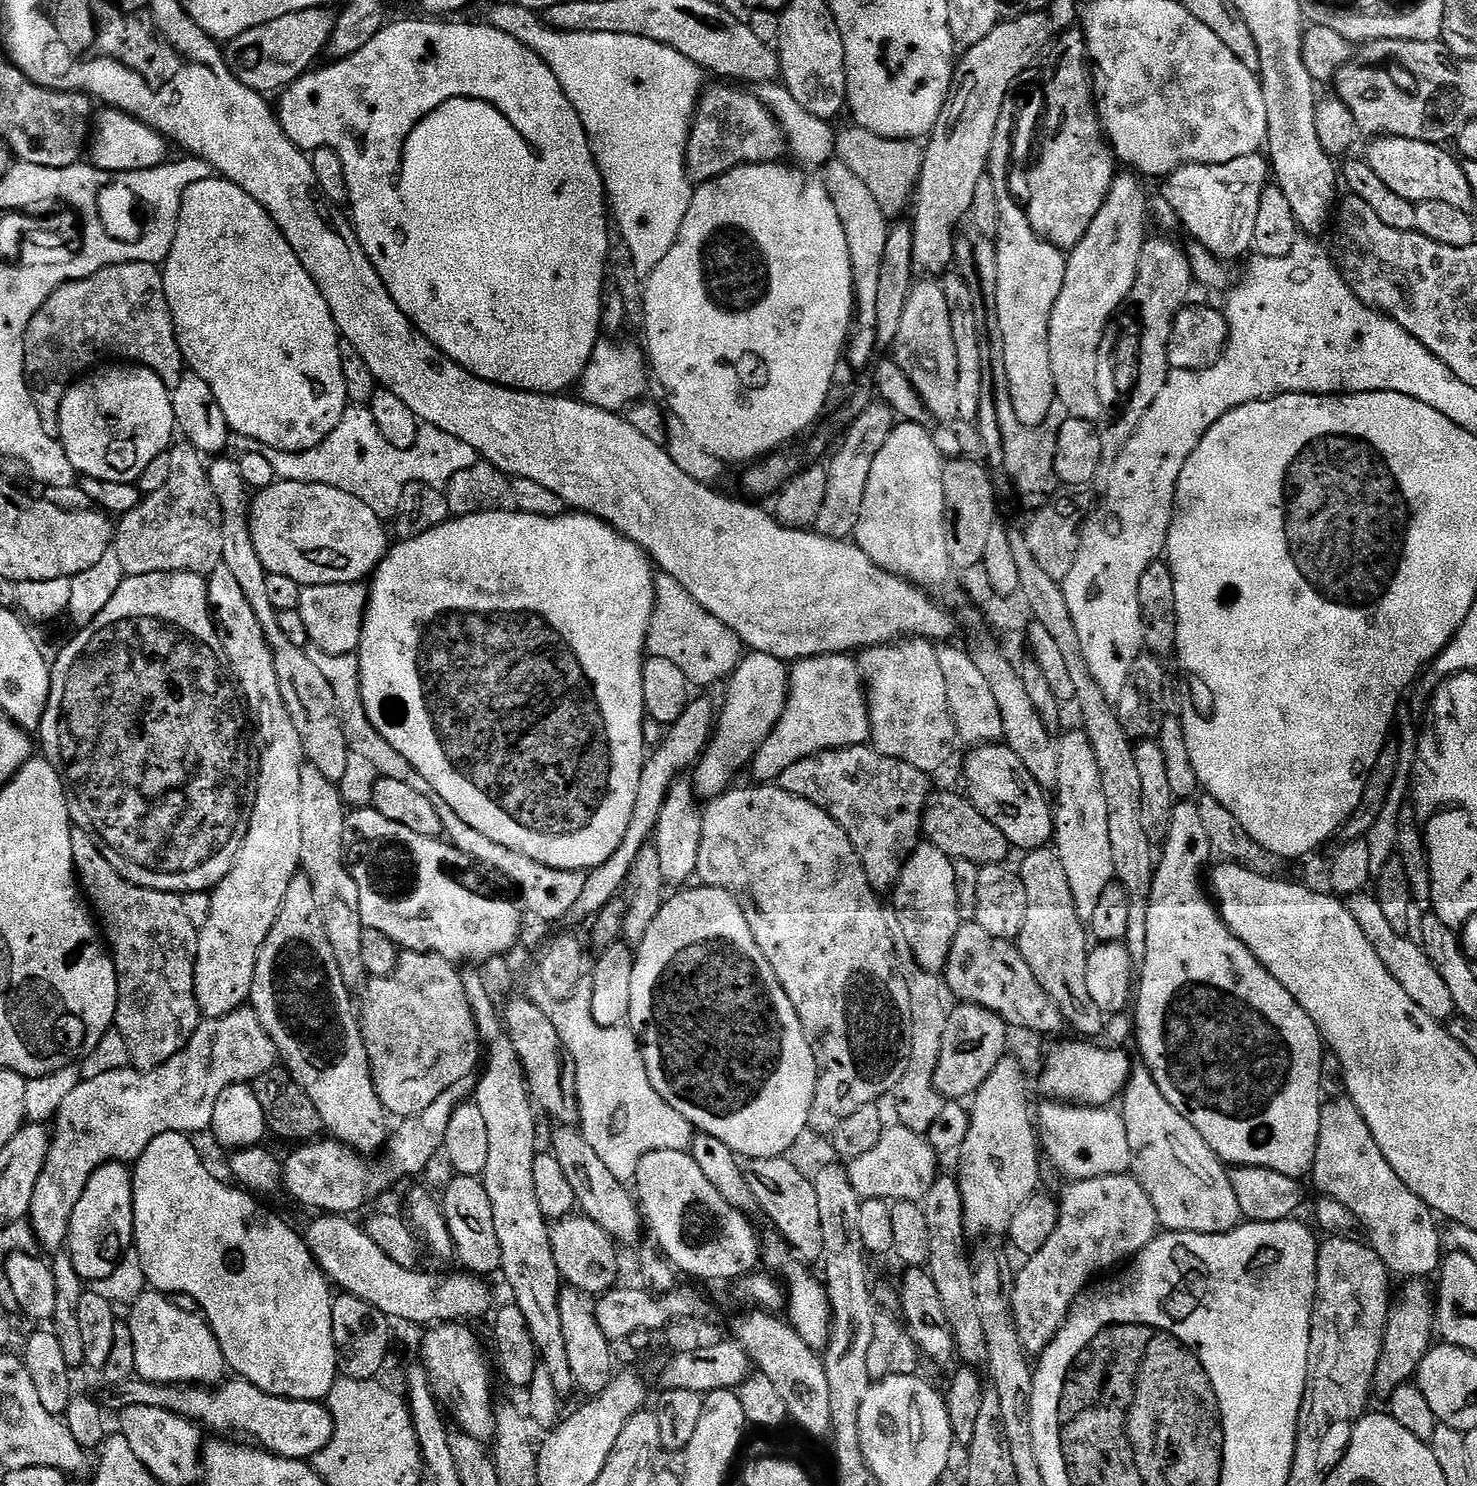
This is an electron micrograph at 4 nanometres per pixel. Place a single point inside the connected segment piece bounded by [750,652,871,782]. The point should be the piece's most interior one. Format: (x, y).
(827, 708)

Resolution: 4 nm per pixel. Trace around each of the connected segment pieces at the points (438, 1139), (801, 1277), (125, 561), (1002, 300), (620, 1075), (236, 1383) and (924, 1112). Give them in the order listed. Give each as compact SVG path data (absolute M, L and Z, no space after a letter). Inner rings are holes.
M477 1077L458 1078L450 1090L442 1094L422 1114L405 1116L395 1125L386 1145L388 1156L381 1155L381 1160L369 1162L360 1153L352 1151L335 1138L309 1141L299 1145L288 1158L285 1157L283 1189L298 1203L314 1208L316 1212L333 1216L351 1217L352 1212L364 1208L375 1196L380 1196L391 1184L404 1180L407 1176L420 1176L432 1164L432 1159L443 1153L446 1142L446 1129L450 1127L450 1118L460 1104L469 1103L476 1095ZM376 1160L376 1161L375 1161ZM372 1163L373 1164L368 1164Z
M765 1235L762 1240L762 1264L786 1285L786 1319L798 1338L806 1342L806 1346L822 1350L828 1344L828 1335L832 1329L832 1307L828 1301L828 1290L817 1277L816 1280L812 1277L812 1272L806 1265L795 1260L797 1257L790 1251L790 1245L783 1236L771 1235Z
M187 442L173 443L168 449L170 456L170 478L167 479L166 486L162 490L145 495L137 508L130 510L124 516L119 517L118 523L114 528L114 554L118 562L122 562L122 570L125 577L141 576L142 574L158 574L159 572L198 572L207 574L214 569L221 567L222 564L222 510L218 506L218 498L214 498L214 486L210 486L210 478L206 467L206 460L201 453L197 452L193 444Z
M1015 103L1005 104L998 118L998 130L994 130L994 146L990 146L987 174L993 179L995 197L998 198L998 230L994 239L997 248L998 280L997 296L994 305L996 311L995 327L1002 334L1002 346L1006 358L1006 382L1010 390L1010 402L1014 406L1014 414L1018 414L1018 422L1022 426L1038 427L1046 422L1046 414L1050 414L1050 406L1057 404L1054 374L1050 370L1050 314L1054 310L1054 302L1058 302L1058 294L1062 294L1062 282L1066 282L1067 255L1061 249L1046 242L1033 230L1028 221L1028 213L1023 207L1016 205L1012 192L1008 189L1008 167L1012 164L1012 131L1016 128Z
M584 978L574 994L564 1001L549 999L544 1013L554 1022L554 1030L564 1043L576 1067L576 1097L580 1107L580 1123L586 1142L594 1146L598 1158L610 1166L621 1183L633 1181L638 1162L646 1154L658 1150L688 1152L694 1129L650 1083L644 1056L631 1027L603 1028L590 1014L592 981Z
M133 1378L126 1382L118 1382L111 1386L104 1386L98 1393L101 1408L109 1413L123 1414L130 1406L154 1406L158 1410L170 1410L179 1416L185 1416L187 1420L197 1425L206 1427L212 1434L232 1434L237 1432L237 1437L247 1438L253 1445L273 1452L275 1456L290 1458L291 1460L311 1461L313 1456L320 1453L334 1438L334 1418L330 1414L327 1403L318 1400L295 1400L294 1398L282 1398L274 1394L266 1394L266 1390L258 1390L258 1386L251 1384L249 1380L239 1378L228 1378L215 1386L203 1384L159 1384Z
M898 930L893 931L894 950L906 982L906 990L910 990L910 1026L908 1027L908 1060L902 1070L902 1078L892 1088L890 1101L896 1111L895 1123L906 1130L914 1130L914 1134L927 1137L930 1126L934 1126L938 1113L946 1102L934 1086L934 1070L938 1070L938 1058L942 1054L942 1034L946 1031L946 1022L950 1004L944 1001L946 985L937 973L922 970L910 950L910 944Z

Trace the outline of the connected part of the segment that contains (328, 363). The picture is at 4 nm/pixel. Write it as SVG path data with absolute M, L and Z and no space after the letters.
M223 178L194 182L194 186L190 186L182 198L178 230L174 234L174 246L162 265L162 271L172 325L176 331L176 341L180 353L184 356L185 365L195 376L202 378L202 382L206 382L210 390L214 390L214 398L218 398L218 406L222 406L222 414L226 414L226 422L231 431L256 439L279 452L305 452L322 443L334 430L334 426L342 422L342 414L350 407L350 401L346 394L346 378L342 374L344 361L340 357L342 337L330 314L330 306L326 306L326 298L322 298L310 274L306 274L306 266L298 262L282 230L272 221L270 214L266 214L266 210L258 206L258 202L250 198L250 194L246 194L246 190L234 186Z

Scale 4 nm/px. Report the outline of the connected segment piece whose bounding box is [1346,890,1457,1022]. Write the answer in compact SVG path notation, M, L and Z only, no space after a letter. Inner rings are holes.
M1371 891L1355 892L1353 896L1347 897L1346 903L1358 926L1362 926L1362 934L1366 934L1370 946L1374 946L1374 954L1382 958L1382 966L1394 974L1398 986L1406 990L1407 996L1418 1005L1418 1010L1426 1010L1430 1018L1441 1022L1453 1019L1457 1015L1454 998L1451 997L1446 982L1442 982L1442 974L1434 970L1434 962L1430 962L1423 947L1417 941L1409 940L1405 933L1394 930L1390 922L1386 922L1386 914L1382 914L1382 906Z

